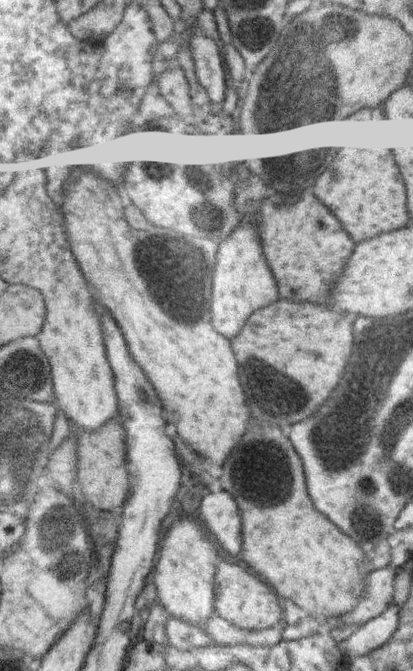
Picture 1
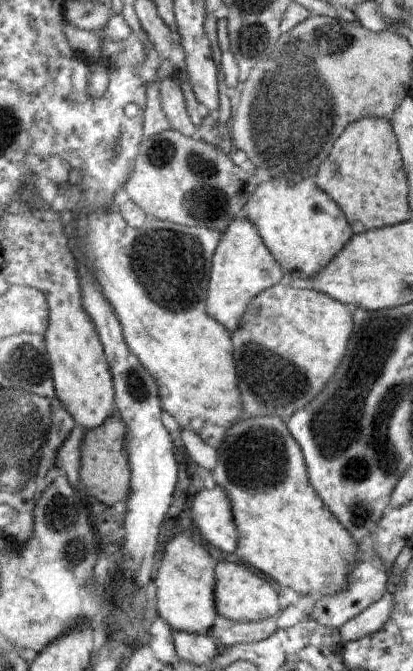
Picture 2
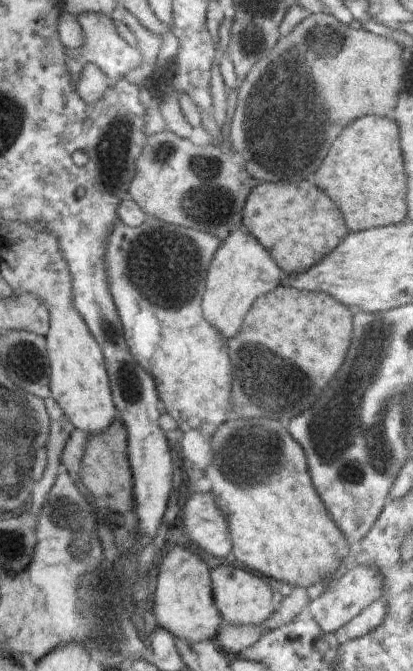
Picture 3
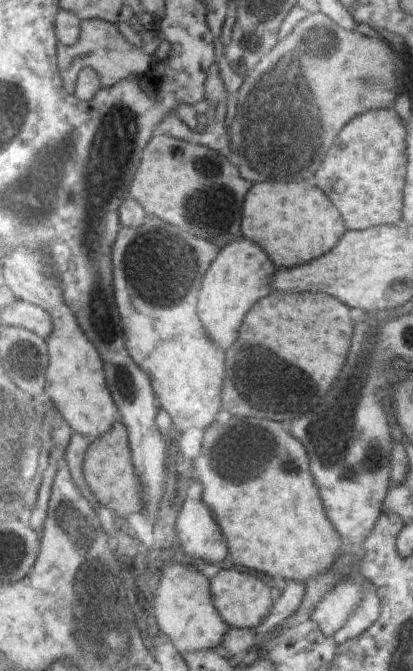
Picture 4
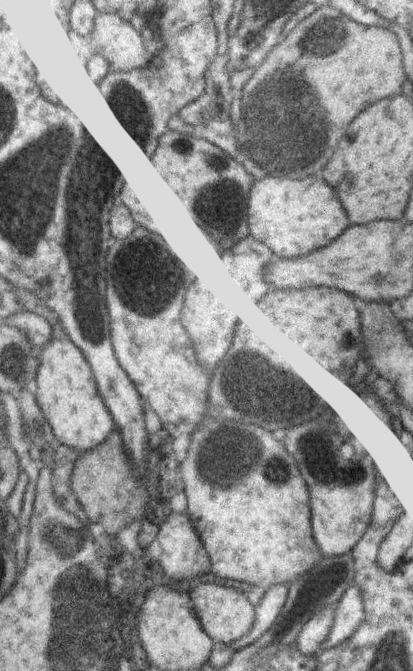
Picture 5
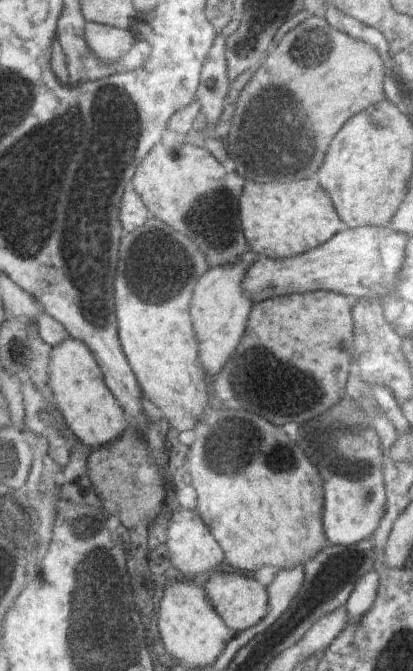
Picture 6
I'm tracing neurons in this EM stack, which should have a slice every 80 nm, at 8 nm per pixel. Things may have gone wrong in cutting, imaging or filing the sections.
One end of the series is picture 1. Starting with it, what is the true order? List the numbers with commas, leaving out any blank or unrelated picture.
1, 2, 3, 4, 5, 6

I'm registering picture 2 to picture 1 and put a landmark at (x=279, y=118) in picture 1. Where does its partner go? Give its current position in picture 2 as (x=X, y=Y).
(x=279, y=125)

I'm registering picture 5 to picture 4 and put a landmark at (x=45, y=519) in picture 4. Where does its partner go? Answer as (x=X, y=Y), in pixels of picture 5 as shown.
(x=27, y=533)

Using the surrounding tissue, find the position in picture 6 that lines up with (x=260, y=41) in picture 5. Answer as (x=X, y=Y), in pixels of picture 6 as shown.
(x=255, y=45)

